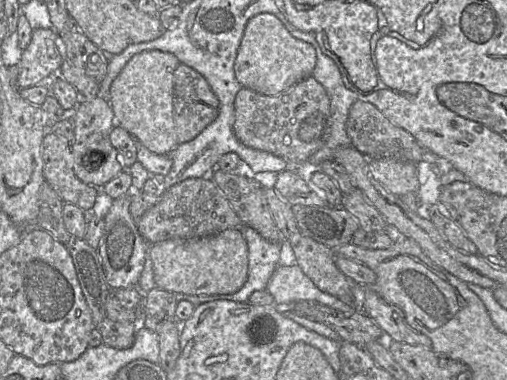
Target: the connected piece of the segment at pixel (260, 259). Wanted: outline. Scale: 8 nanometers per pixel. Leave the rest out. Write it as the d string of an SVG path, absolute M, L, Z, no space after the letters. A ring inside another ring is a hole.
M242 225L240 232L248 246L248 277L238 291L231 294L188 295L175 293L177 301L187 300L197 306L215 300L247 302L255 291L265 290L275 270L281 266L280 260L286 256L286 241L270 242L255 229Z

